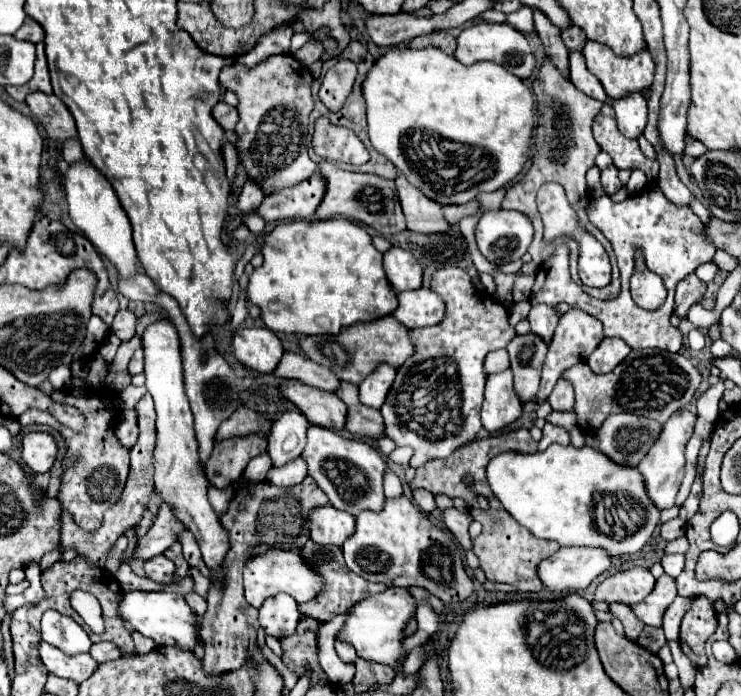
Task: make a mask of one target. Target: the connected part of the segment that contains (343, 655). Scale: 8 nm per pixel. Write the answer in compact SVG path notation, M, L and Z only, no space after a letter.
M335 638L335 650L339 654L339 658L347 664L353 664L357 654L355 654L355 648L353 646L347 646L347 642L339 642L339 638Z

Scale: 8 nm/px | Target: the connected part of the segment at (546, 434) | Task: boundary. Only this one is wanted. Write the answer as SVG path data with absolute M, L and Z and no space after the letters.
M545 422L545 428L543 428L543 438L539 440L539 450L545 450L549 444L553 442L559 442L559 444L569 444L571 442L571 436L567 430L551 424L551 422Z

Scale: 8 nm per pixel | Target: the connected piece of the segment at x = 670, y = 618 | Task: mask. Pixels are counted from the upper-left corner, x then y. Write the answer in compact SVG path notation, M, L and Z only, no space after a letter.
M677 596L677 598L673 600L673 604L667 608L665 618L663 618L663 630L665 630L667 640L677 640L677 638L679 638L679 624L681 624L681 618L683 618L685 610L691 608L693 600L695 600L695 598Z

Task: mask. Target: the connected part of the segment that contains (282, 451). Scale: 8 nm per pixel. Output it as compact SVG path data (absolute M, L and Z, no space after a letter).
M297 410L285 412L279 420L275 420L269 432L269 446L267 446L267 454L275 468L285 466L287 462L295 460L301 454L307 442L305 438L307 426L309 426L307 418Z

